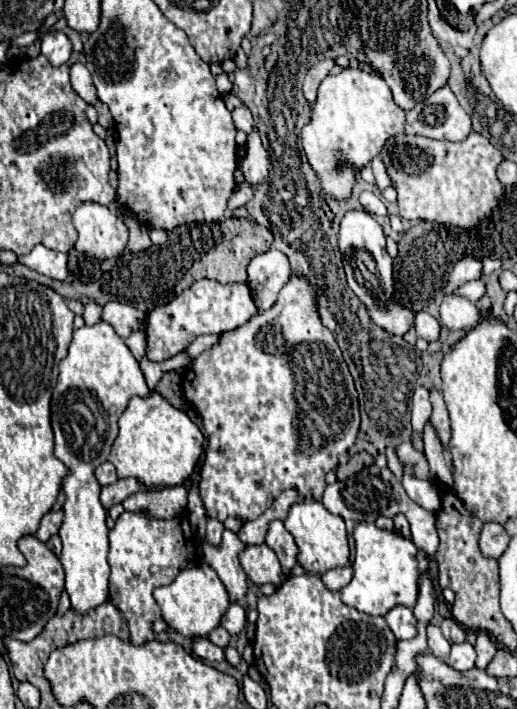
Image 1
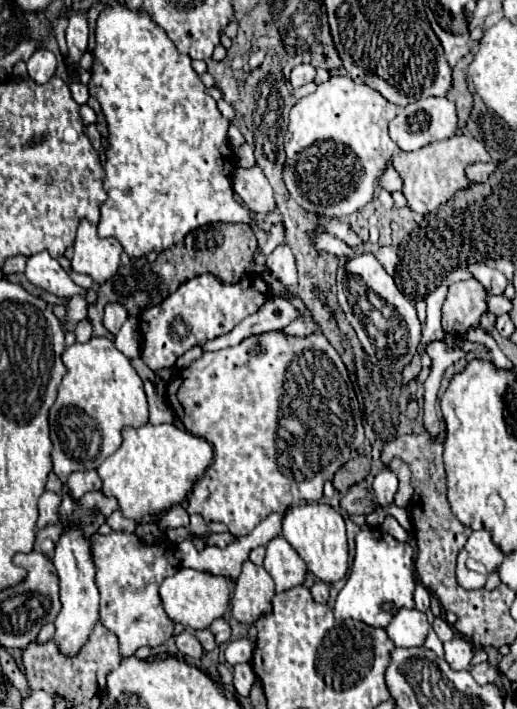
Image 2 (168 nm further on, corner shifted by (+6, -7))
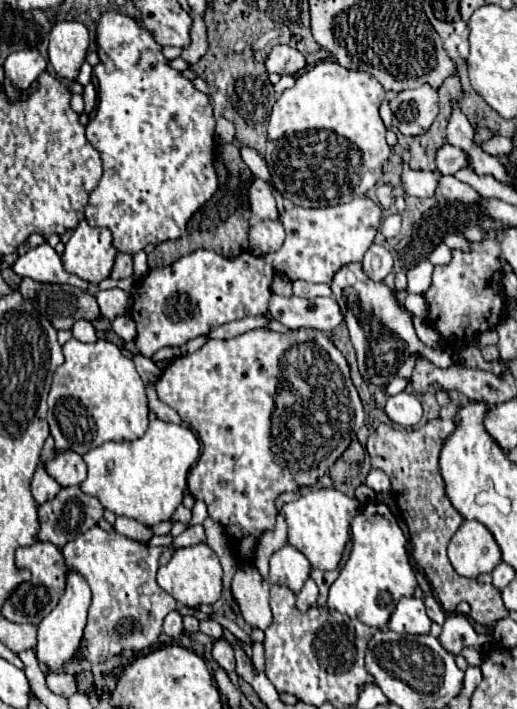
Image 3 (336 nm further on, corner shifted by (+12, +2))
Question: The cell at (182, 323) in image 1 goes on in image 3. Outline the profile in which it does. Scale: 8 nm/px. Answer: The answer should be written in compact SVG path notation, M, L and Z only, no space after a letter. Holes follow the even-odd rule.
M358 196L356 200L348 204L338 204L332 208L288 208L282 214L282 224L286 230L286 240L278 252L264 254L264 256L254 256L252 252L242 252L236 258L224 258L216 254L214 250L196 250L190 252L178 260L174 260L168 266L152 268L144 278L142 284L136 288L132 294L134 304L132 304L132 318L136 320L136 348L142 356L150 358L156 350L164 346L182 346L188 340L210 334L214 328L240 320L246 316L262 316L268 308L268 300L272 296L272 280L274 274L284 272L292 282L294 280L306 280L306 282L324 282L330 284L332 276L350 262L360 262L364 252L370 248L374 242L374 236L380 228L382 220L382 210L376 202L372 202L366 196Z

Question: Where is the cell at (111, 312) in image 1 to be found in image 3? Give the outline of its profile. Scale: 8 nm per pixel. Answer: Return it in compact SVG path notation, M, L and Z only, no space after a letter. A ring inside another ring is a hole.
M120 288L100 290L96 294L96 300L98 300L98 306L102 310L102 316L108 320L114 320L116 316L128 315L132 310L131 295Z

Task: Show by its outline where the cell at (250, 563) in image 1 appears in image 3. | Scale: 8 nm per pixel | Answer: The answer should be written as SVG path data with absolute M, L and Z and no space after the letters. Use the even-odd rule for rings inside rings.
M240 562L232 580L232 594L252 628L266 630L272 624L268 592L270 584L260 576L256 566L252 562Z

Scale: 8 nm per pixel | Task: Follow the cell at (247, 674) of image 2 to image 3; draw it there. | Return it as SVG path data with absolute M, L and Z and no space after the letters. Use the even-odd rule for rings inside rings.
M218 638L212 646L212 658L226 670L226 672L232 672L236 662L234 662L234 650L232 646L224 640L224 638Z

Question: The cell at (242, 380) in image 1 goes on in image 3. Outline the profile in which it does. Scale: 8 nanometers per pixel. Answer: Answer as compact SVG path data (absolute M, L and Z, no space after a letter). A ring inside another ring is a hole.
M258 328L258 330L248 330L248 332L244 332L236 338L230 338L230 340L208 340L198 352L172 360L172 364L164 370L164 374L158 376L154 386L156 386L158 398L164 404L168 404L170 408L174 408L180 414L182 422L186 422L200 438L200 444L202 444L200 458L188 474L188 486L190 486L192 496L206 502L210 518L224 528L224 532L228 534L230 548L234 550L238 560L254 560L254 550L256 550L256 544L258 544L260 536L266 530L274 530L276 514L278 514L278 510L274 508L276 498L282 492L292 492L296 488L316 484L318 478L324 476L328 472L328 468L342 456L342 452L348 448L348 444L352 442L352 438L356 436L356 432L364 424L364 408L362 408L360 396L358 396L358 392L356 392L356 388L350 380L350 368L348 368L346 358L340 354L340 350L334 346L334 342L324 332L312 330L312 328L288 330L286 334Z

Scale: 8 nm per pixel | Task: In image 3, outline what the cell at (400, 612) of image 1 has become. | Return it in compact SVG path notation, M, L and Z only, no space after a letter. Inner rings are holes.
M404 598L398 602L388 628L400 634L428 634L432 620L424 610L424 602L420 598Z

